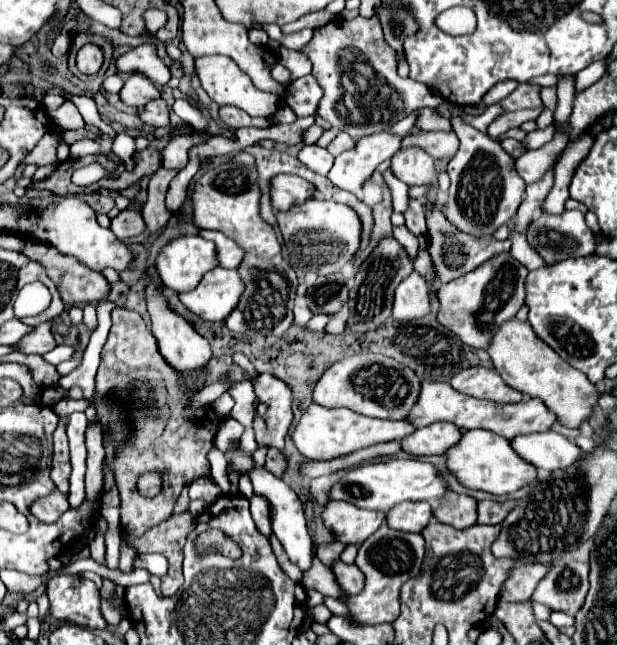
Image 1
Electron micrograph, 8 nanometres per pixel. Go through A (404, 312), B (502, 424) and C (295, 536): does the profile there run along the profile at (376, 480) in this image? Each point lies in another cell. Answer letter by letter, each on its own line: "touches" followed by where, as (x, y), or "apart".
A: apart
B: apart
C: apart

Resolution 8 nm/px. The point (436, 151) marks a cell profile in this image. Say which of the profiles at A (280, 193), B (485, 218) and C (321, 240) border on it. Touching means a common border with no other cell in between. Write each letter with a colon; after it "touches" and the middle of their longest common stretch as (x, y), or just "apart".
A: apart
B: touches (457, 145)
C: apart

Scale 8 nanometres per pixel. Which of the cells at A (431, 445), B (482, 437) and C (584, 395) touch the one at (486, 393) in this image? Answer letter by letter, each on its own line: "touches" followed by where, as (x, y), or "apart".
A: apart
B: apart
C: touches (507, 383)

